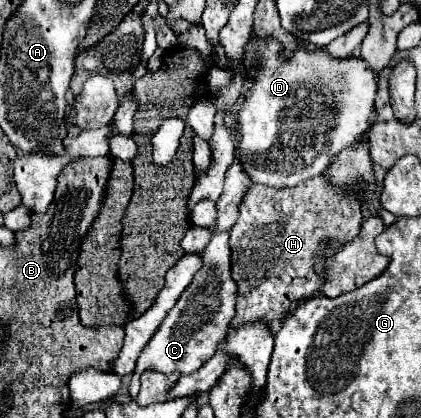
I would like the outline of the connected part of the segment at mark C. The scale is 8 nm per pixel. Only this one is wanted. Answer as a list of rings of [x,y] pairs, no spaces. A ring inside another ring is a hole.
[[[229,232],[214,234],[201,256],[203,268],[195,274],[193,282],[179,296],[177,304],[167,312],[165,320],[137,358],[129,386],[129,394],[133,400],[140,391],[139,380],[145,370],[155,370],[163,374],[193,374],[217,352],[219,344],[227,336],[229,320],[235,316],[235,282],[229,274]]]

